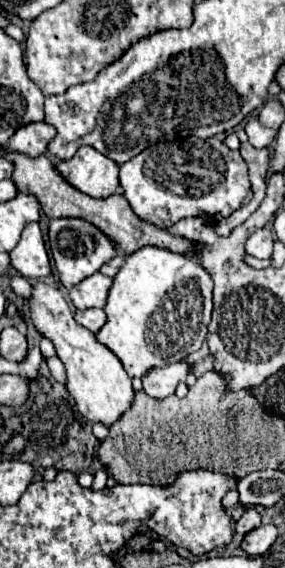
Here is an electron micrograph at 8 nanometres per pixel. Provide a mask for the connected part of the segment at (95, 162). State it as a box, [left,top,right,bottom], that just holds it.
[55,146,119,198]

